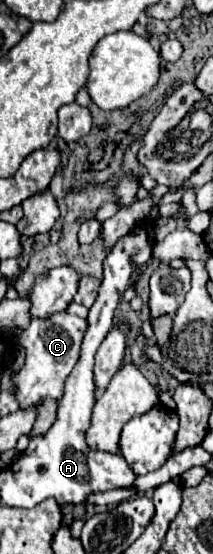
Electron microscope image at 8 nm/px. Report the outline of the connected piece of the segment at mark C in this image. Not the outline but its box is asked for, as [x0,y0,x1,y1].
[16,312,86,436]

